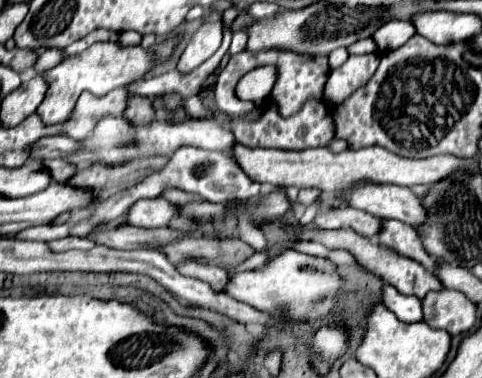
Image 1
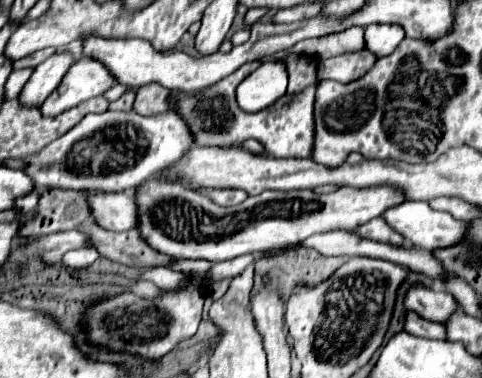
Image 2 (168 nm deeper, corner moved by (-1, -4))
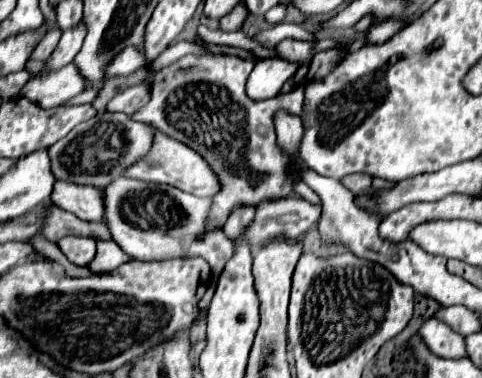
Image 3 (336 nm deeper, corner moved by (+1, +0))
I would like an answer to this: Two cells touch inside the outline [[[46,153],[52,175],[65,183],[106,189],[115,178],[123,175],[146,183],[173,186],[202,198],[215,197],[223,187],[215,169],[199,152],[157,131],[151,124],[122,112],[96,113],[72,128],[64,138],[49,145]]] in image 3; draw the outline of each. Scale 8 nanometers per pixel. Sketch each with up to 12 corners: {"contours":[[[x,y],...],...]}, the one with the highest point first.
{"contours":[[[96,113],[48,146],[57,181],[106,189],[151,153],[151,124]],[[155,132],[123,176],[213,198],[223,183],[187,144]]]}

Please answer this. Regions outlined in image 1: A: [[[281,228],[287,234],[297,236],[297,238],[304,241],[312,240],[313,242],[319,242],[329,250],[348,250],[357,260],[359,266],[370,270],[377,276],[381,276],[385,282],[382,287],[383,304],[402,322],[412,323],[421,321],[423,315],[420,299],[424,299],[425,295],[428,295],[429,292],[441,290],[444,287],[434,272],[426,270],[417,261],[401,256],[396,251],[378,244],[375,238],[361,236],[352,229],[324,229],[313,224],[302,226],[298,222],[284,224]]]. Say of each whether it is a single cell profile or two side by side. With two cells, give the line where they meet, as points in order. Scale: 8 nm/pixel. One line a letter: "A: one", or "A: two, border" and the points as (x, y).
A: two, border (385, 283), (390, 283), (402, 294), (413, 294), (419, 299)

